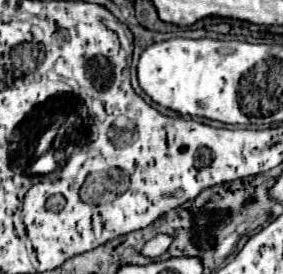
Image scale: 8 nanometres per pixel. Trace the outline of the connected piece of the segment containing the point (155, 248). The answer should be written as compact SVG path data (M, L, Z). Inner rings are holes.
M159 234L155 238L151 238L149 242L145 242L145 246L141 248L141 256L145 258L159 258L171 244L171 238L165 238L165 234Z

